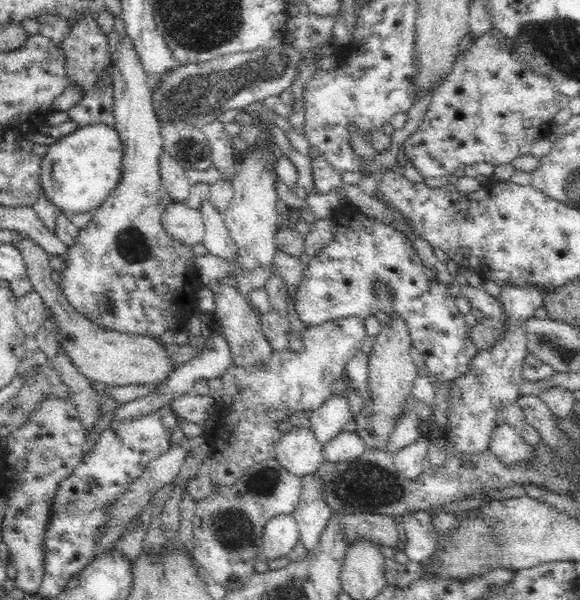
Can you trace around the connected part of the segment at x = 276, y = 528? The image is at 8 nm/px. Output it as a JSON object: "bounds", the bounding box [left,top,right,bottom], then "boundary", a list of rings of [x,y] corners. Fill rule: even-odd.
{"bounds":[262,513,299,560],"boundary":[[[292,513],[276,515],[264,525],[262,549],[267,560],[286,556],[299,541],[298,523]]]}

